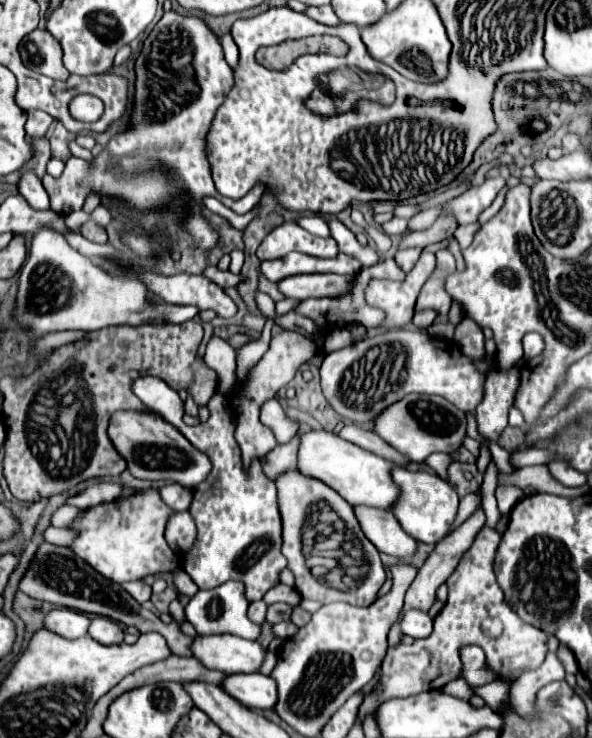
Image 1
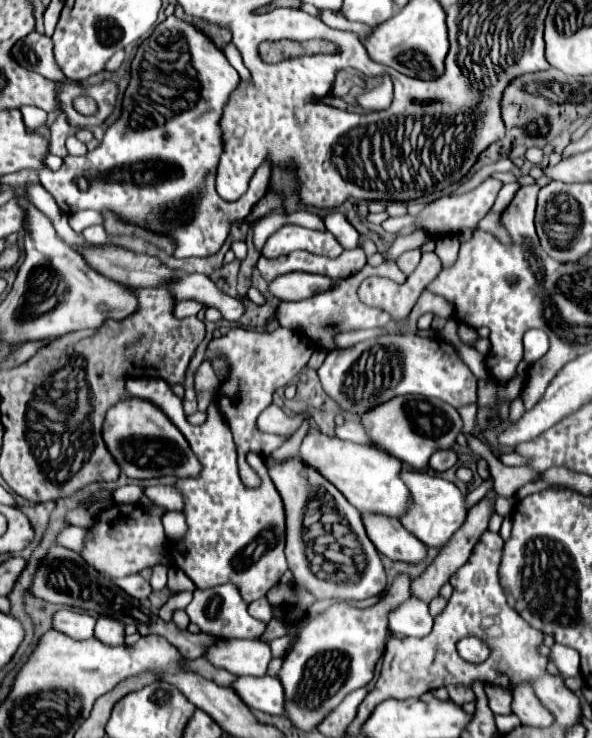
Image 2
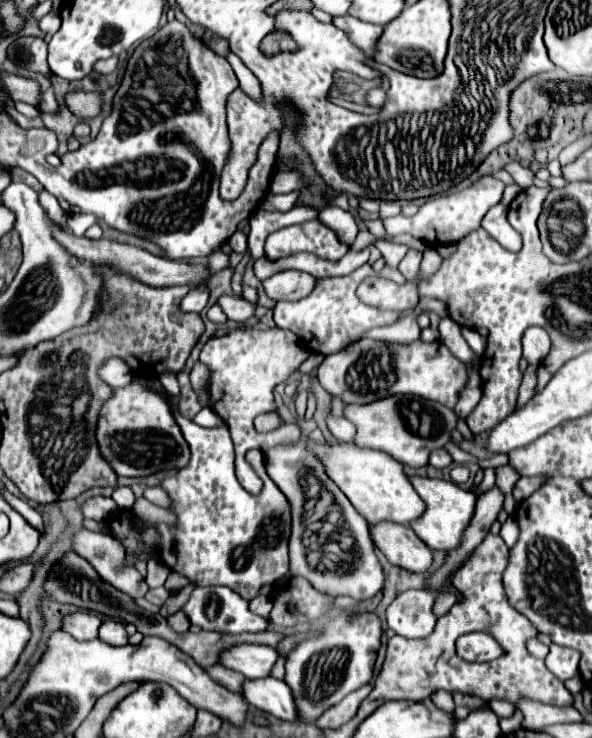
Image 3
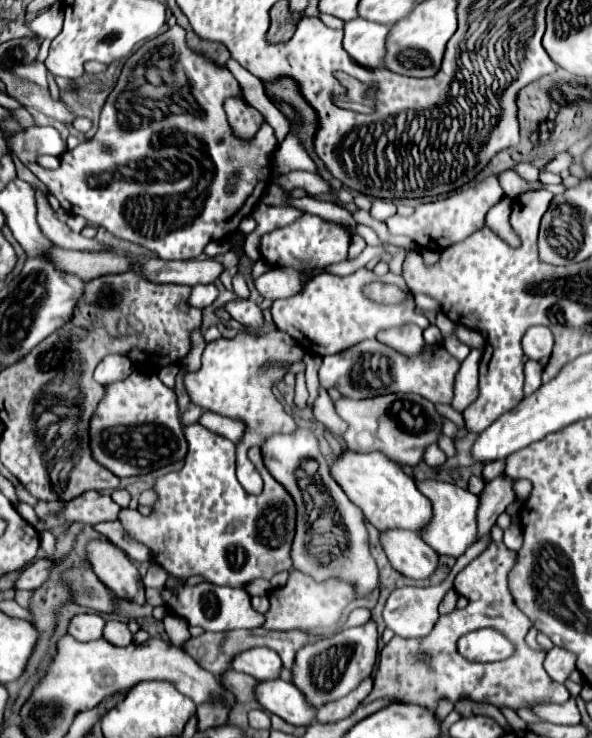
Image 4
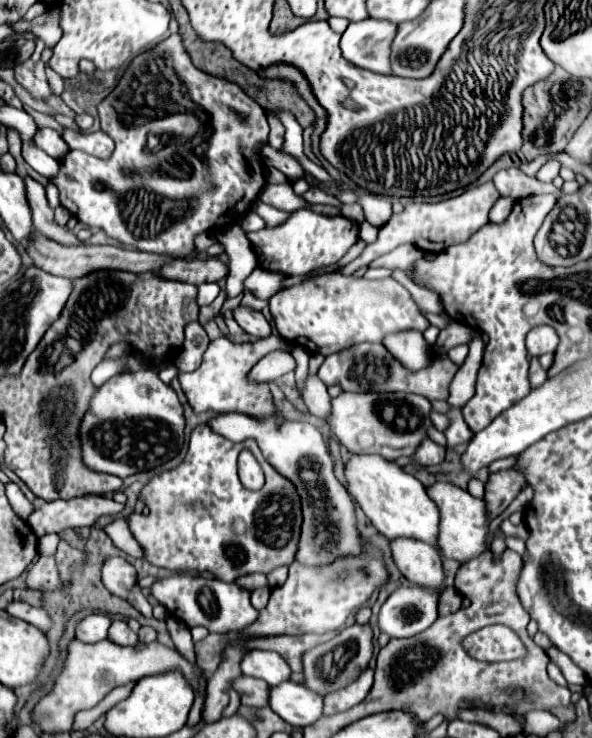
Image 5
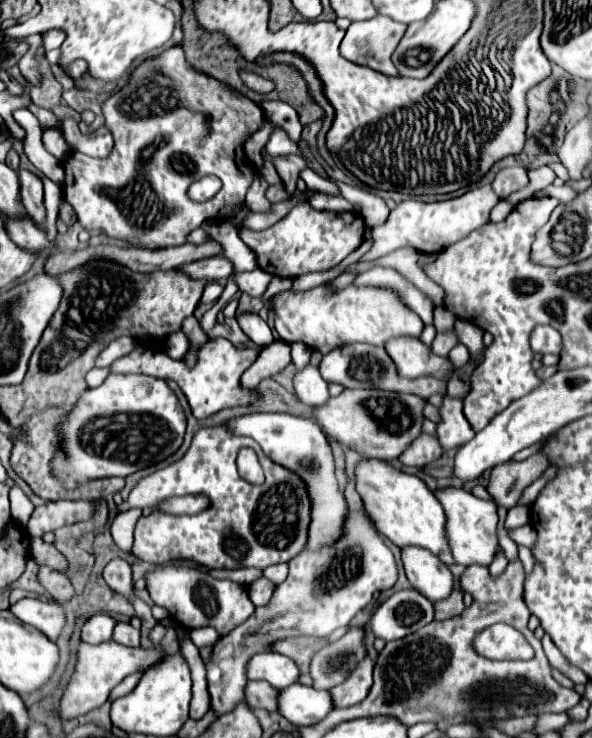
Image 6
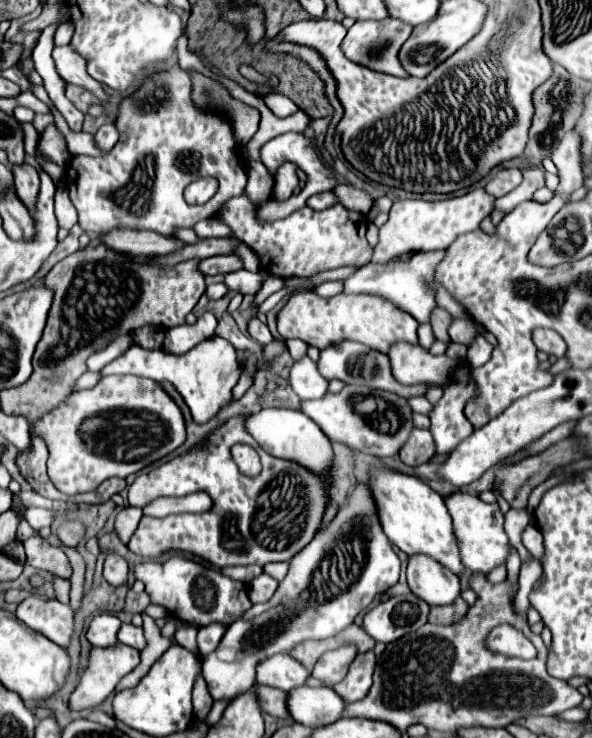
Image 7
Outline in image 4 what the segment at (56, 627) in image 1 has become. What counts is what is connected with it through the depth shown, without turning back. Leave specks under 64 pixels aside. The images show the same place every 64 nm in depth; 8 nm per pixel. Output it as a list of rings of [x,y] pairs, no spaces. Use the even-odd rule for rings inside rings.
[[[78,614],[72,618],[68,632],[80,642],[92,642],[104,636],[106,620],[100,614]]]

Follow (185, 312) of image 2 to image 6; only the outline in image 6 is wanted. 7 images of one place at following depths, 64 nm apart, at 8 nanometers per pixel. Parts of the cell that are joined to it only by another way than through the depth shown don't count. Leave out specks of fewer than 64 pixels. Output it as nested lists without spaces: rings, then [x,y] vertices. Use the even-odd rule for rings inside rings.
[[[208,282],[206,288],[204,288],[204,294],[202,294],[202,302],[216,302],[224,292],[224,286],[218,284],[218,282]]]

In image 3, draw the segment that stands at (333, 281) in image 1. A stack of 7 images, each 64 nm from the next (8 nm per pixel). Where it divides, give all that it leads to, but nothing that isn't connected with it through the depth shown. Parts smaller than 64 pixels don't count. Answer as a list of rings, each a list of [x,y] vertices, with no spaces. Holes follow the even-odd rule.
[[[282,270],[262,282],[266,296],[276,302],[304,298],[308,292],[312,292],[312,284],[316,284],[316,278],[298,270]]]

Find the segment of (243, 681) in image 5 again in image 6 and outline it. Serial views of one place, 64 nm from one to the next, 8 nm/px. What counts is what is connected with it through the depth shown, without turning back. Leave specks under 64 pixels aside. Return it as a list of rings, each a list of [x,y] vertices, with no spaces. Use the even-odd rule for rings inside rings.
[[[248,682],[248,692],[246,692],[246,702],[252,708],[264,708],[268,712],[278,712],[278,690],[272,688],[270,684],[264,682]]]

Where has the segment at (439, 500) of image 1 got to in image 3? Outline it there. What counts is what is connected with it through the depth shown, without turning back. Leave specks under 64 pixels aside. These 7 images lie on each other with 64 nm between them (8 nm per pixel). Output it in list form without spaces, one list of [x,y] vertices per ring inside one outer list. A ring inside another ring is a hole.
[[[412,476],[410,478],[414,490],[424,498],[426,502],[426,514],[412,524],[416,536],[430,546],[432,550],[442,550],[442,552],[452,552],[462,544],[464,532],[470,526],[470,520],[474,516],[474,506],[476,506],[476,494],[470,490],[462,490],[454,482],[446,480],[436,480],[436,478],[422,478],[422,476]]]

